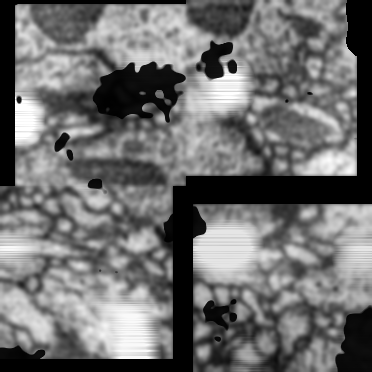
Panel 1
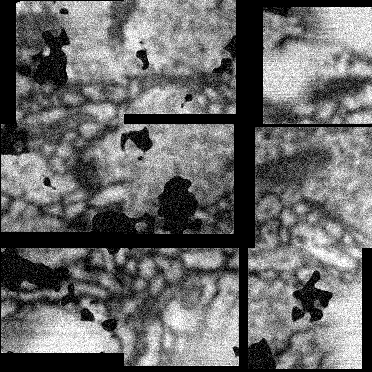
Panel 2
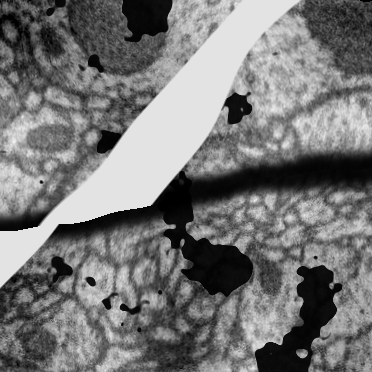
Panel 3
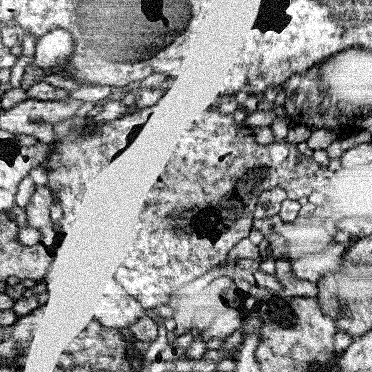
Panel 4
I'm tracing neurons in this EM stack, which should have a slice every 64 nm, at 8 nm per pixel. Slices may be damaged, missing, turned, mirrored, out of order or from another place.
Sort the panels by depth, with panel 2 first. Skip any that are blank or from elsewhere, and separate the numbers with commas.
2, 1, 3, 4

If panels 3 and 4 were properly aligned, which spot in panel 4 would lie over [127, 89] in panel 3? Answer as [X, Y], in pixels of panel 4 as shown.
[135, 73]

